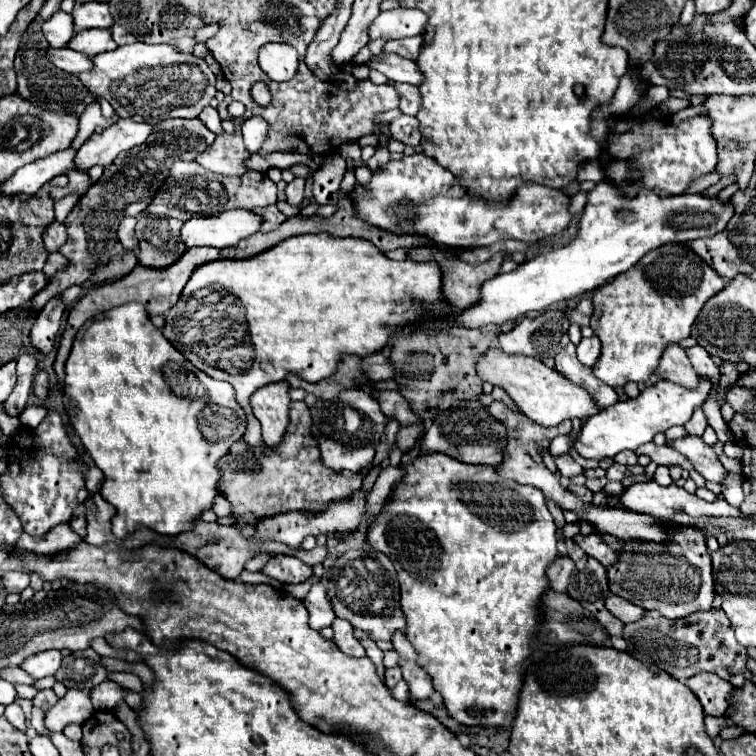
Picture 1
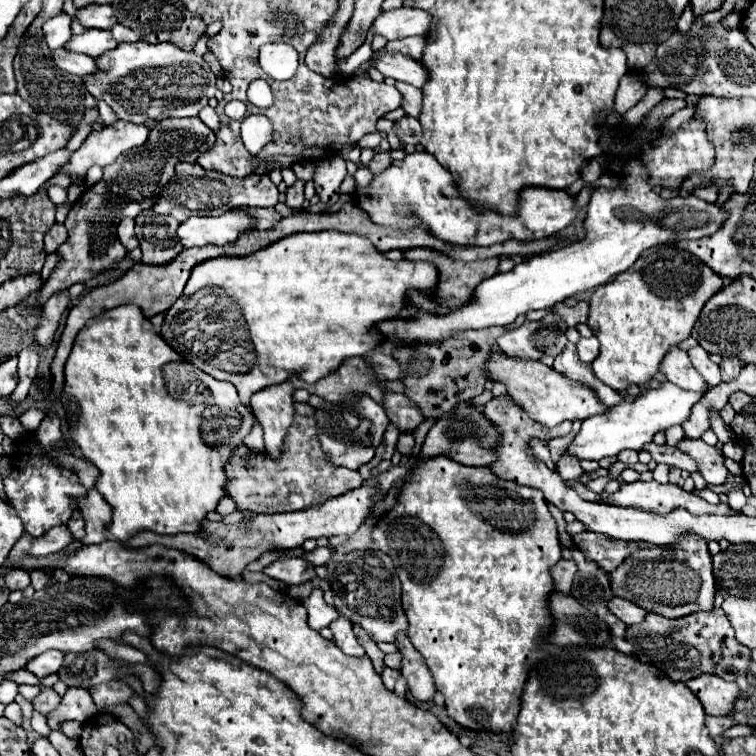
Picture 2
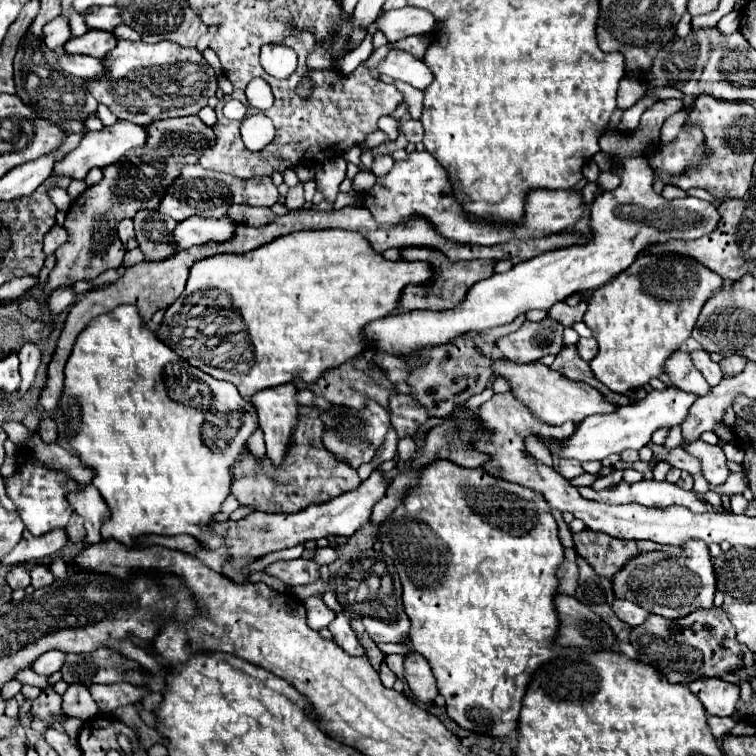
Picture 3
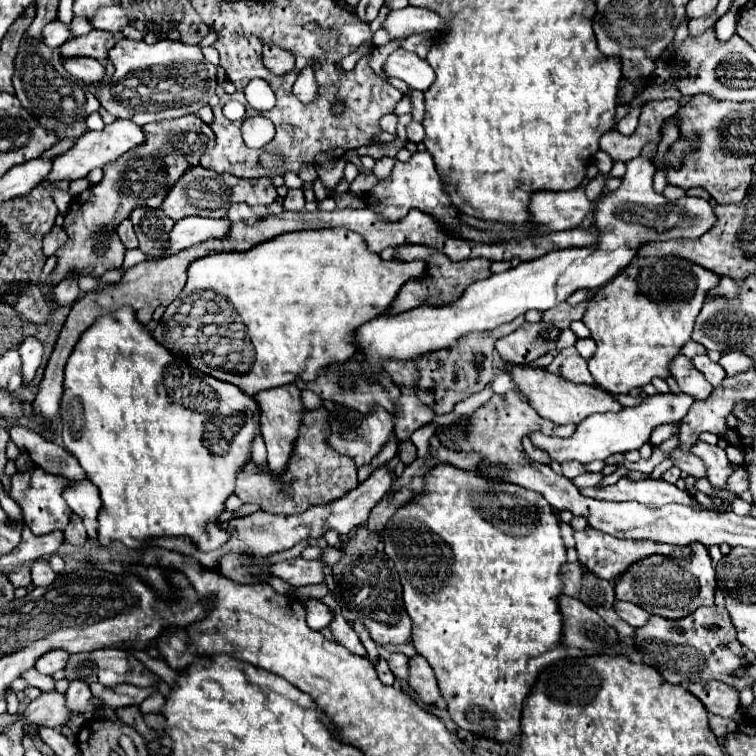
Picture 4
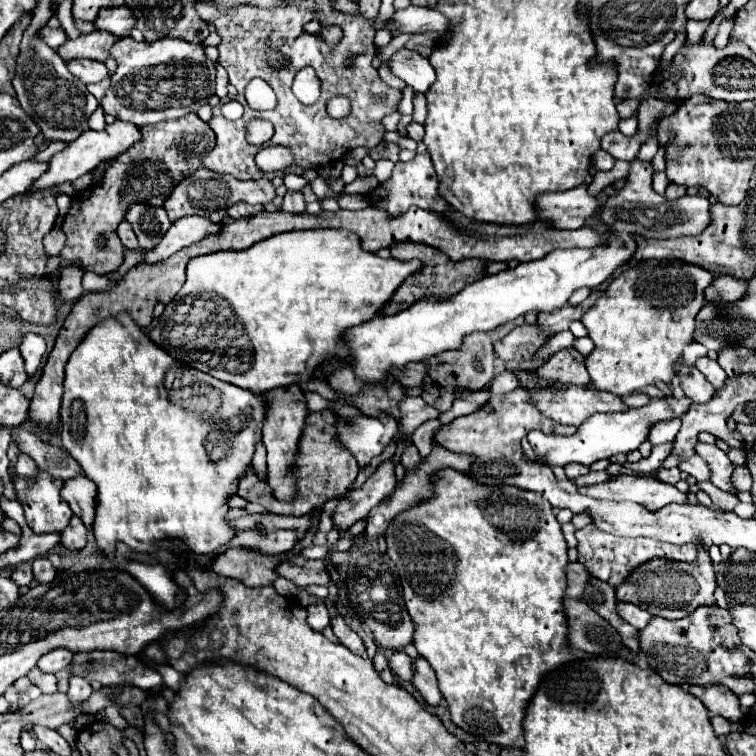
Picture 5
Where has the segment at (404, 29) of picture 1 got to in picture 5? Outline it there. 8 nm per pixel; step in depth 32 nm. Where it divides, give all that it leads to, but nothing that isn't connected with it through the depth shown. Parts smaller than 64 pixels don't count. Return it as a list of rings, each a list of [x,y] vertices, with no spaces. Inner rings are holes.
[[[410,6],[406,10],[396,10],[392,16],[396,28],[402,28],[400,34],[418,34],[418,32],[448,32],[450,20],[432,8]]]

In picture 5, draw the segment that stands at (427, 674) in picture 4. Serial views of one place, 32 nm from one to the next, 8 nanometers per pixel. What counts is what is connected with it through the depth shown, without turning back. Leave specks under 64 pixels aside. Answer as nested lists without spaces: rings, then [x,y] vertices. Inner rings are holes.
[[[418,658],[414,662],[414,678],[412,678],[412,684],[424,696],[424,700],[430,706],[440,706],[440,702],[444,700],[442,694],[438,692],[438,682],[436,682],[434,670],[430,668],[430,664],[424,658]]]

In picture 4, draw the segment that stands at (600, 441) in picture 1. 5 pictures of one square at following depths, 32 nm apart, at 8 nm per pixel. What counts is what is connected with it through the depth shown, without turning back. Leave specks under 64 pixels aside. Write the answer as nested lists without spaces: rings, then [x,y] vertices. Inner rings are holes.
[[[656,394],[656,396],[648,396],[644,404],[636,406],[636,408],[622,408],[616,414],[596,414],[596,416],[588,416],[588,420],[584,420],[584,424],[580,424],[576,428],[576,432],[570,438],[558,438],[558,436],[546,436],[542,432],[532,432],[530,440],[536,448],[540,448],[542,452],[546,452],[550,456],[550,460],[564,464],[568,460],[578,460],[582,464],[594,462],[594,460],[606,460],[608,456],[620,452],[628,452],[628,450],[638,450],[644,442],[648,442],[650,432],[658,426],[658,424],[668,424],[668,422],[680,422],[686,412],[692,406],[692,398],[688,394]]]

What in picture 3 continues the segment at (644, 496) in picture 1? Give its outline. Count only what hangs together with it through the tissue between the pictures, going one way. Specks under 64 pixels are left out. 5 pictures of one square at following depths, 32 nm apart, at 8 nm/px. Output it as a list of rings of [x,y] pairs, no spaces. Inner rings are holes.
[[[622,480],[614,488],[606,488],[600,492],[592,490],[591,487],[578,487],[578,491],[586,499],[610,502],[610,504],[638,502],[650,508],[680,504],[680,506],[692,508],[692,512],[708,512],[708,510],[722,512],[722,508],[714,508],[710,504],[700,502],[692,492],[686,492],[684,488],[678,488],[676,484],[658,482],[658,480],[640,480],[636,484],[628,484],[626,480]]]

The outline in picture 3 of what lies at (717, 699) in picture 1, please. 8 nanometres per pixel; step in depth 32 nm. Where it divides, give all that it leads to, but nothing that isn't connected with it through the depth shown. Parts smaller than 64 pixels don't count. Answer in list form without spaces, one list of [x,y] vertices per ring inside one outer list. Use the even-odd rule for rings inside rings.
[[[696,680],[688,684],[688,688],[700,698],[708,714],[736,718],[736,704],[740,698],[740,688],[736,688],[736,684],[724,684],[724,680]]]

